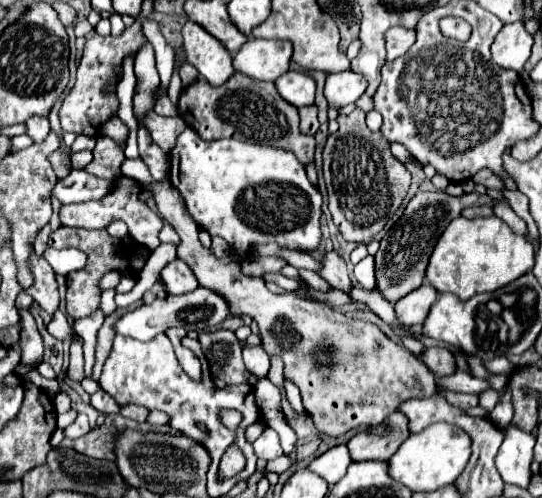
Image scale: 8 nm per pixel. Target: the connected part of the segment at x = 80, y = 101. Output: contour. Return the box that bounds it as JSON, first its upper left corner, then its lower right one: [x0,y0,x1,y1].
[59,21,145,149]

